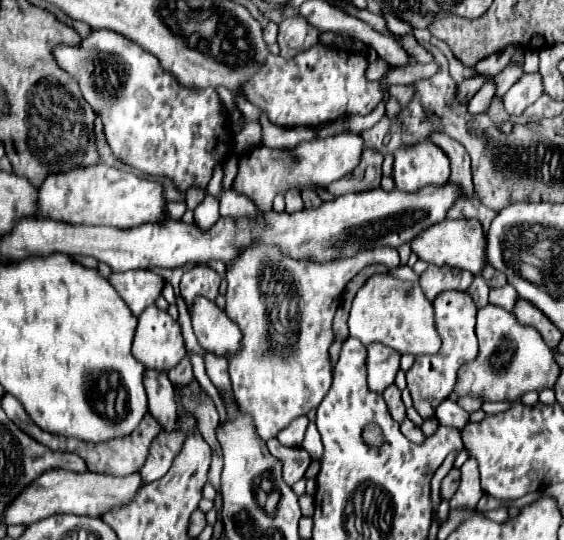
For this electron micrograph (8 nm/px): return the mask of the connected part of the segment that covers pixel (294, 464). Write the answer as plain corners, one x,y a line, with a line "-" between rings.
277,438
267,442
269,450
283,462
283,480
293,486
297,480
303,478
307,466
311,464
311,456
301,446
283,446

